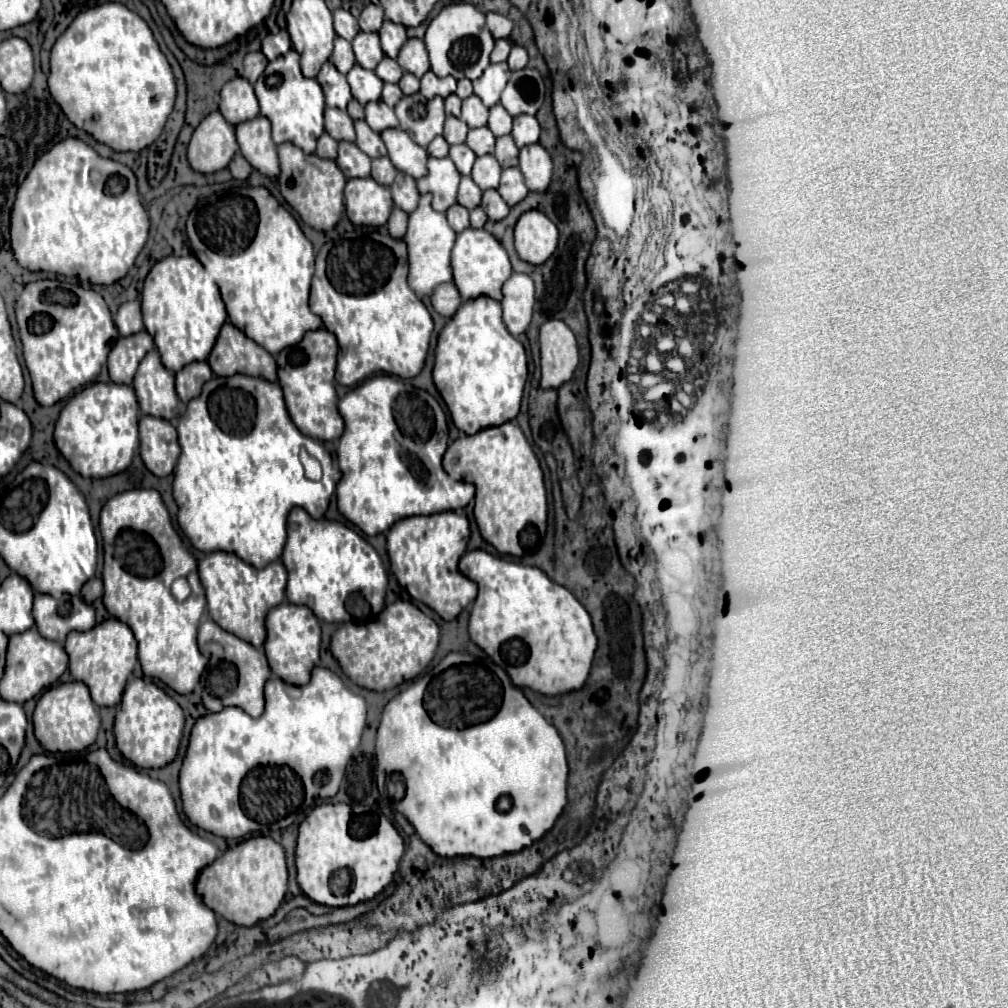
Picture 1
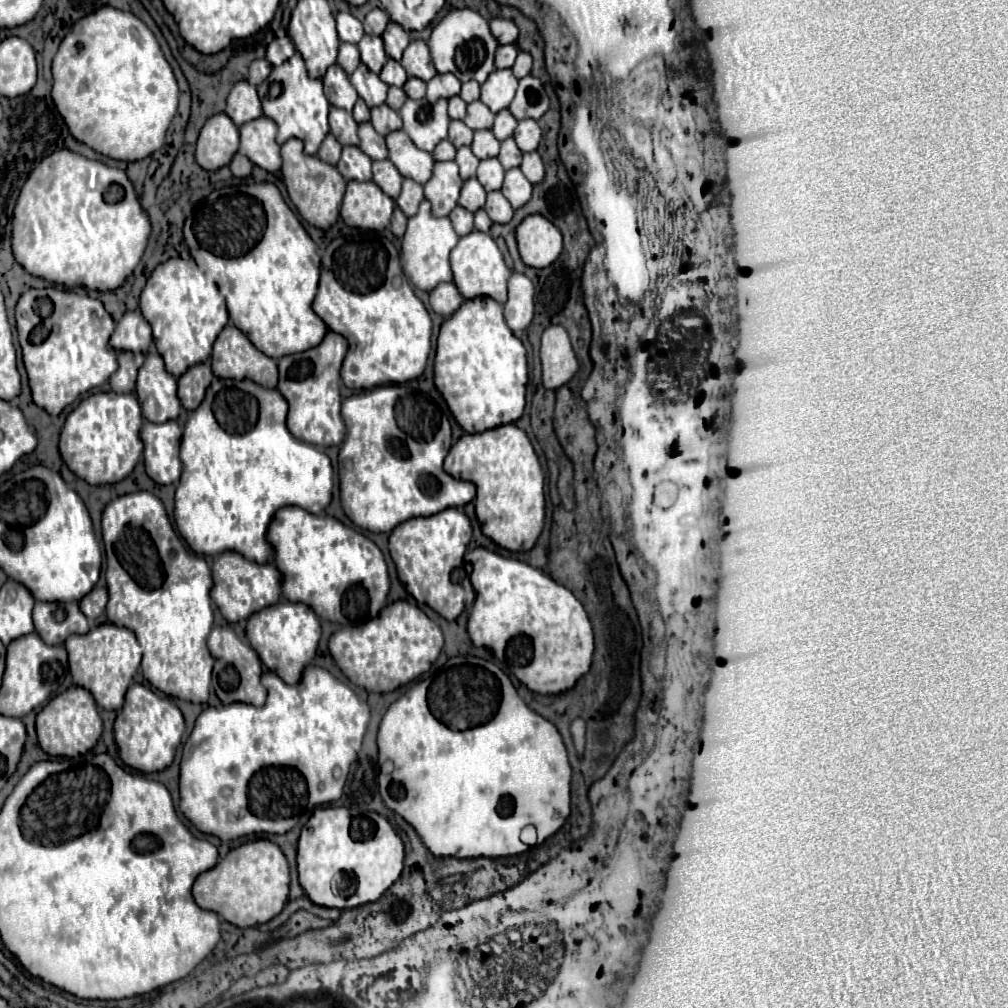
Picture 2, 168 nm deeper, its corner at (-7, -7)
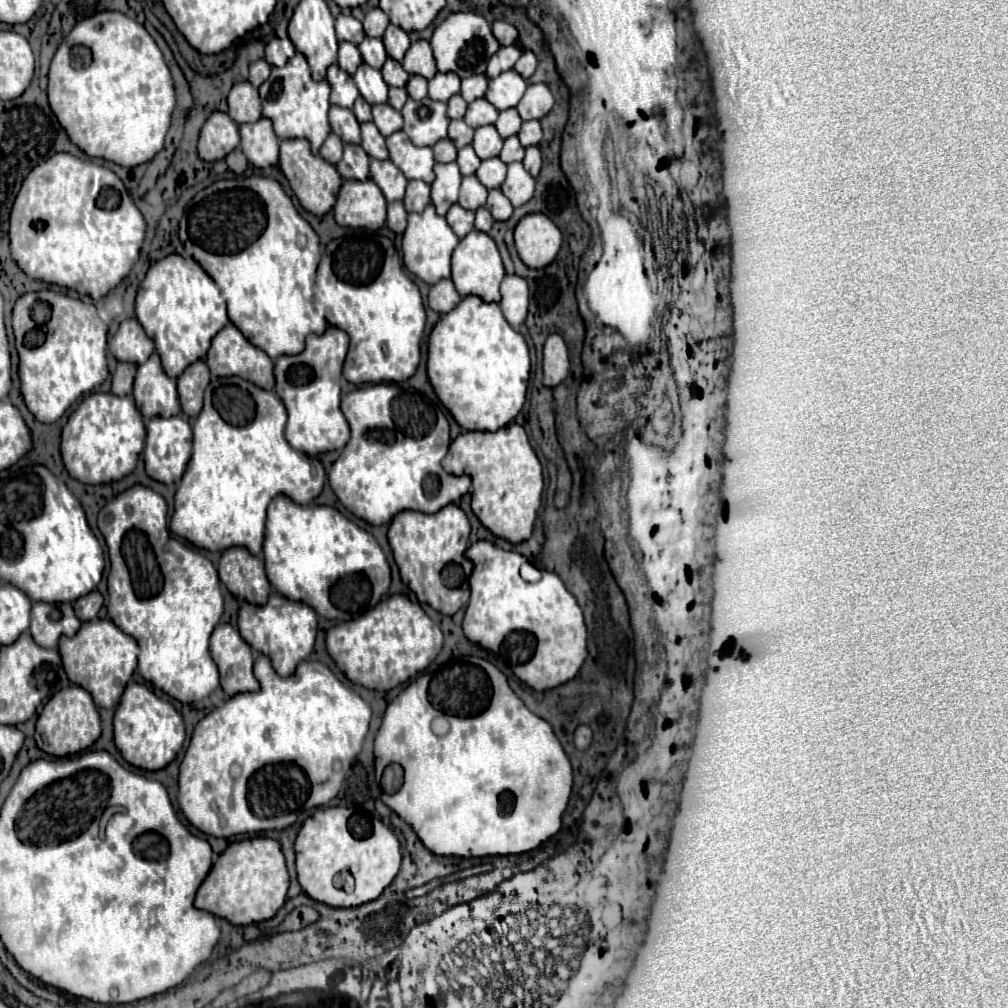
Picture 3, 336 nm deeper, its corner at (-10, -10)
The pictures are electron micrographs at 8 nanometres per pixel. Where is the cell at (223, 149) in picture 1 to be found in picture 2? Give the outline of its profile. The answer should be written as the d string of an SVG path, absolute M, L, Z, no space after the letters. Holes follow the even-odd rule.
M217 113L207 119L197 139L197 163L207 171L217 171L231 161L239 147L239 129L225 115Z

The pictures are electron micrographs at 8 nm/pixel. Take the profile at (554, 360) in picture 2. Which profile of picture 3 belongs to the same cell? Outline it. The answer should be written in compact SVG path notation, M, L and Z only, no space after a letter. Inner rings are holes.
M550 334L544 344L544 386L556 388L570 370L566 342L560 334Z

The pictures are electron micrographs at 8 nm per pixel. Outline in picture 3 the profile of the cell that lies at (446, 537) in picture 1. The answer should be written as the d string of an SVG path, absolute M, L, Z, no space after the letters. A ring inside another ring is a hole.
M448 504L444 510L436 514L422 514L404 510L394 516L388 530L388 542L394 552L394 560L400 568L402 582L416 594L416 598L424 604L430 604L434 610L452 616L460 610L460 590L446 588L442 584L440 572L448 562L464 562L464 552L468 548L470 536L470 522L462 508L456 504Z

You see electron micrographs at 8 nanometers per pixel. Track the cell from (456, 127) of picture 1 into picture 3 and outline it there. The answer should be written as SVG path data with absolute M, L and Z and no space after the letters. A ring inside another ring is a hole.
M450 120L450 128L448 128L448 138L458 146L468 146L474 140L474 130L464 122L464 120Z

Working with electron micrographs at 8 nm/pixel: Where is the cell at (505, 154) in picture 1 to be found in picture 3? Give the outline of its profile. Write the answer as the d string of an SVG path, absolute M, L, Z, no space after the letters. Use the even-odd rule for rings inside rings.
M510 136L504 140L504 148L500 152L500 160L504 164L510 164L510 162L522 162L524 160L524 148L520 146L518 142L518 136Z

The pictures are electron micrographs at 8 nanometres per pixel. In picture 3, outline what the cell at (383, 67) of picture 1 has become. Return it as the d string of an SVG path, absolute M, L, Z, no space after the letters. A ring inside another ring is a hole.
M388 58L386 64L382 66L382 76L384 76L384 82L388 86L406 86L410 74L400 66L400 62Z

